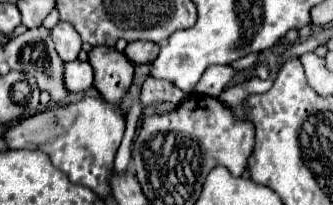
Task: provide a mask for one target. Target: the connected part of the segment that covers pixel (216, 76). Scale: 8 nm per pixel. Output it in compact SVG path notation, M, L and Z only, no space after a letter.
M213 66L213 68L205 70L201 80L193 88L193 94L217 98L221 94L221 90L231 82L233 74L235 74L235 70L231 66Z

